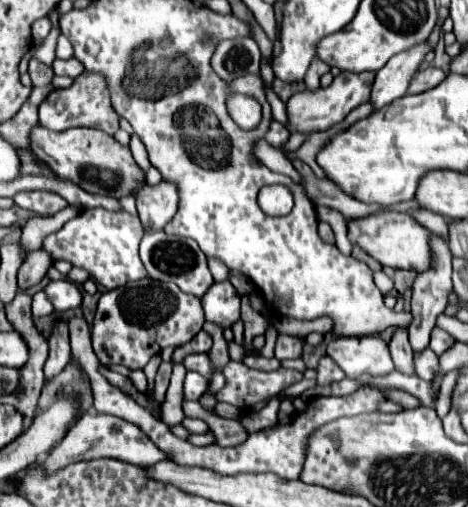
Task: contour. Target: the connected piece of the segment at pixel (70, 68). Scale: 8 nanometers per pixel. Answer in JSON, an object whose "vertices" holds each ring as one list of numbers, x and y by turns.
{"vertices":[[69,58,69,60,55,60,53,62,53,70,57,76,71,76,77,78,79,74,83,74,83,64,79,64,77,58]]}

